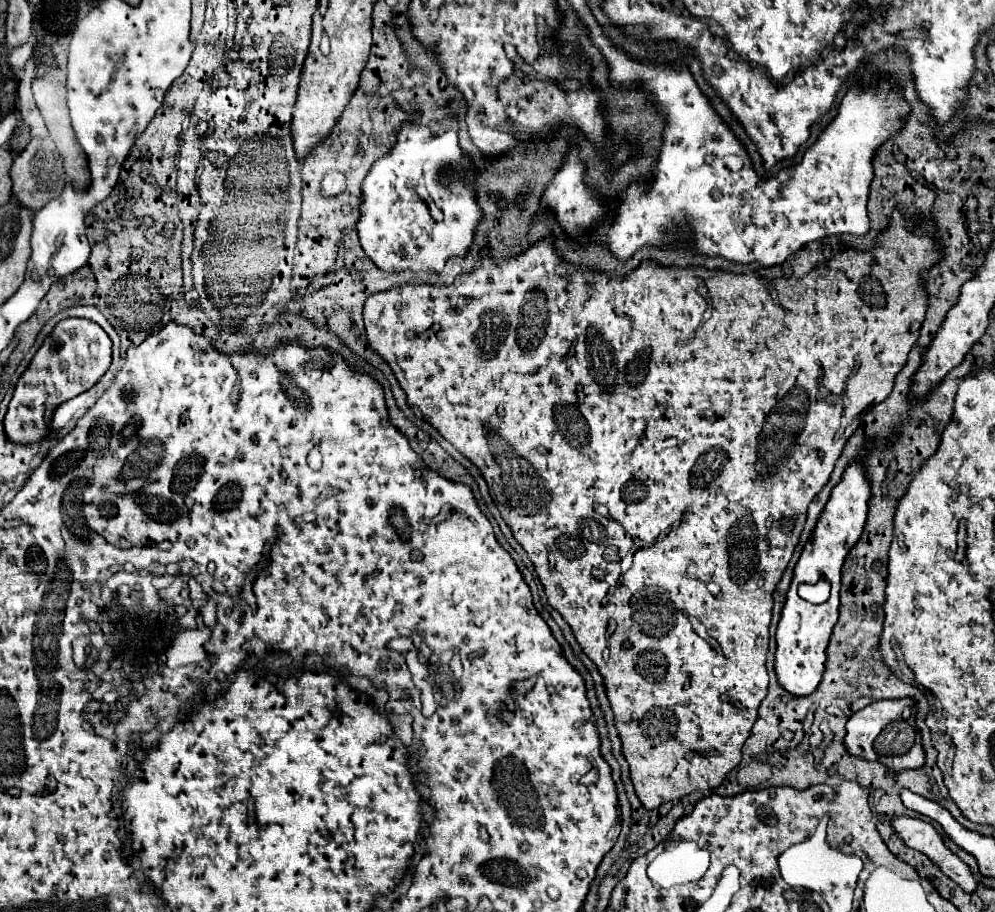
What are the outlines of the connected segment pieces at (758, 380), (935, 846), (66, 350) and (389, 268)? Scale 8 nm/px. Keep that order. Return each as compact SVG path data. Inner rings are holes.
M895 211L891 227L883 231L883 239L879 239L879 247L873 247L867 253L847 249L821 269L795 281L793 287L787 281L775 283L773 297L767 289L769 286L759 277L755 315L703 315L704 303L711 307L711 301L709 296L701 299L698 293L700 269L661 269L655 263L643 263L625 279L609 279L599 273L581 273L561 261L555 255L551 239L543 239L523 255L499 261L497 265L483 253L481 267L473 273L459 275L449 287L401 285L375 293L365 301L363 319L369 347L393 369L415 417L429 421L461 455L477 465L503 521L511 527L513 537L535 565L549 605L571 625L583 653L603 675L605 693L623 745L623 757L629 763L629 775L643 809L651 811L693 791L715 789L723 783L727 773L739 765L741 747L757 721L757 709L769 687L765 657L775 585L799 541L807 519L807 505L829 481L845 441L859 427L863 411L867 411L873 401L889 397L895 375L907 363L907 355L919 337L919 327L927 309L927 299L919 287L919 275L939 261L941 255L937 249L935 239L917 237L911 227L905 227L899 211ZM405 301L423 301L427 305L427 315L405 315ZM777 315L783 315L781 322L777 321ZM695 579L711 581L721 587L717 599L709 595L709 599L701 601L701 611L693 611L697 615L711 615L721 653L693 631L691 621L685 615L685 609L695 609L697 603Z
M893 817L891 825L907 847L927 855L959 887L965 891L973 891L977 887L971 869L945 847L943 837L930 823L913 817Z
M79 317L59 321L17 381L3 421L7 441L23 445L43 441L45 433L53 433L51 415L55 407L65 399L91 389L105 375L109 365L111 339L97 323Z
M449 113L445 119L445 127L437 133L433 127L423 127L415 123L403 123L401 131L397 133L395 145L389 149L387 155L377 159L363 185L361 185L361 203L359 203L359 241L365 255L385 273L399 273L399 271L433 271L441 273L449 257L465 259L471 251L475 231L483 219L483 211L477 201L475 183L481 177L481 169L475 165L473 157L457 143L459 123L457 115ZM431 211L437 211L437 221L433 219Z

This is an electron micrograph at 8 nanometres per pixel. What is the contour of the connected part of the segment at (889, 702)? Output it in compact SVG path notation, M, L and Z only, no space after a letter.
M911 697L903 699L879 699L857 711L847 721L847 735L845 745L851 755L869 759L869 761L881 761L883 765L891 767L891 771L899 773L905 769L921 769L925 765L925 751L919 739L919 733L915 737L915 743L907 747L907 723L915 727L915 701Z

